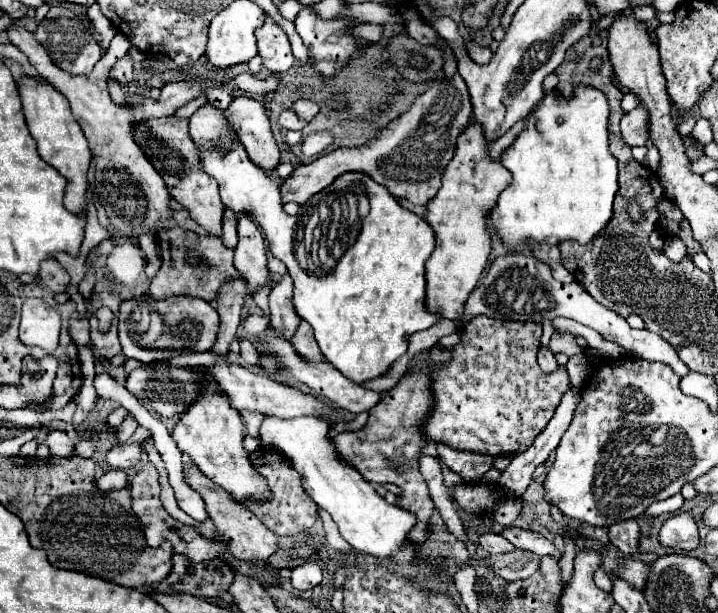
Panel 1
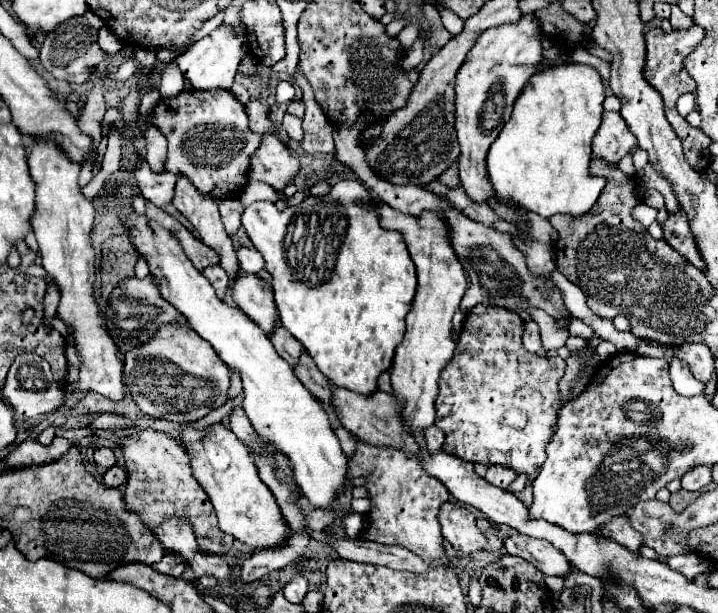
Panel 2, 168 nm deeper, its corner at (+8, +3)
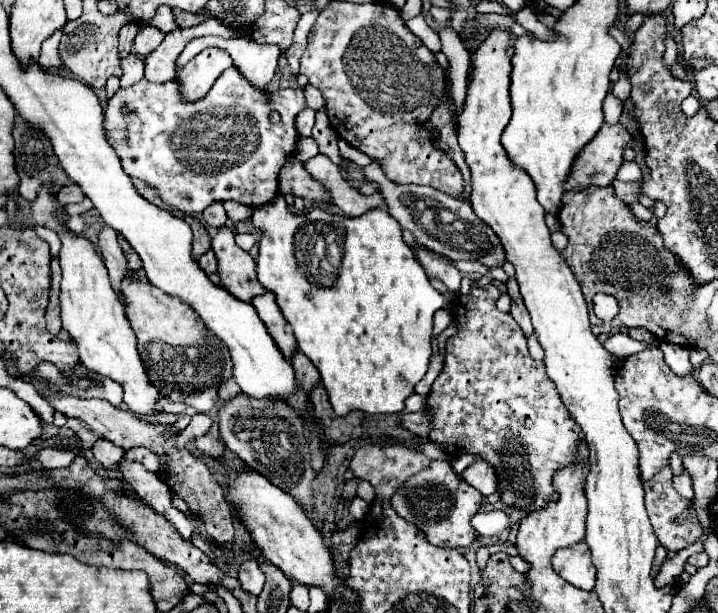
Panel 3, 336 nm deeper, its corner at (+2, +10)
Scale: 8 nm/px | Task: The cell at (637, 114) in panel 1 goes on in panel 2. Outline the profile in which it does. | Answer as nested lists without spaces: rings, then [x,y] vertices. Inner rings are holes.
[[[604,113],[602,125],[592,141],[592,155],[604,159],[610,165],[618,165],[618,161],[636,147],[636,137],[628,129],[626,121],[620,113]]]

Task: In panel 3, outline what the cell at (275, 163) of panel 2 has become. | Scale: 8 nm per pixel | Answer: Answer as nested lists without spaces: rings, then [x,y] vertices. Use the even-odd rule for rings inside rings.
[[[290,156],[286,164],[280,168],[278,184],[282,194],[294,194],[316,202],[330,202],[330,196],[326,194],[326,190],[306,172],[304,164],[296,160],[296,156]]]

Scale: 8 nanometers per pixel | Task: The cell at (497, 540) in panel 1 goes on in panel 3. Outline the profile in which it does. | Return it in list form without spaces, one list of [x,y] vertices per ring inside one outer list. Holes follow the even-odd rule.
[[[436,460],[430,464],[430,468],[422,470],[418,476],[412,476],[402,486],[402,492],[394,494],[392,504],[402,518],[418,524],[418,528],[426,532],[426,538],[436,546],[468,548],[478,538],[476,530],[470,526],[470,518],[478,512],[482,494],[474,492],[470,484],[464,484],[464,480],[454,474],[450,462],[446,460]]]

